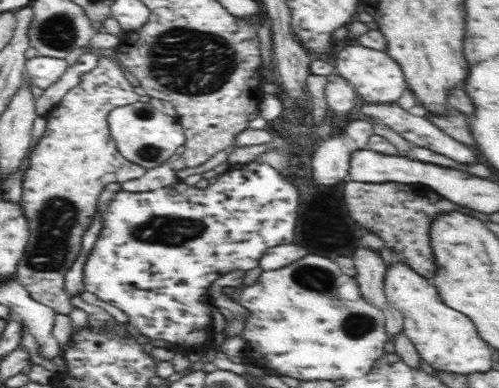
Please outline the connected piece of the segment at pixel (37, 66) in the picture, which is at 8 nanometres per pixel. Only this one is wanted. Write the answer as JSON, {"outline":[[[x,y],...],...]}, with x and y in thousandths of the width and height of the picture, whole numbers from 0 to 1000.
{"outline":[[[68,147],[52,157],[52,188],[60,214],[78,229],[94,232],[130,188],[136,165],[128,152],[112,147]]]}

